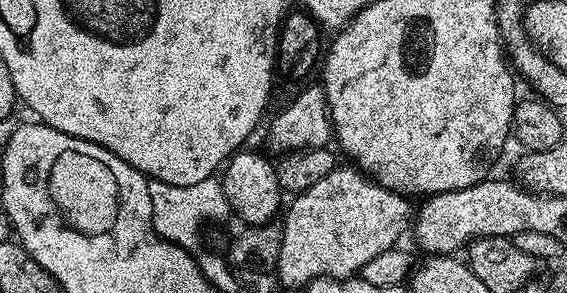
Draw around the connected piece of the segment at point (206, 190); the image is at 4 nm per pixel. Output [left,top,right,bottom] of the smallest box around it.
[148,176,231,253]

